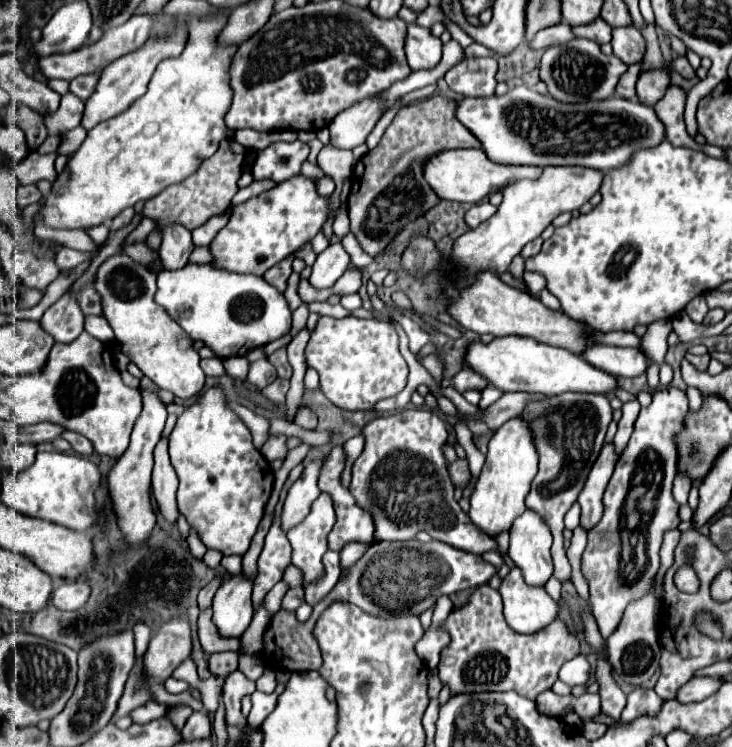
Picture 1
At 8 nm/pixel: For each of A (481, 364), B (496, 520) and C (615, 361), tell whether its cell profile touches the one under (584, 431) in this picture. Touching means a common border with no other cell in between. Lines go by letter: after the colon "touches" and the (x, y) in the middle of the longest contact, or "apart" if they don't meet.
A: touches (577, 392)
B: touches (537, 457)
C: apart

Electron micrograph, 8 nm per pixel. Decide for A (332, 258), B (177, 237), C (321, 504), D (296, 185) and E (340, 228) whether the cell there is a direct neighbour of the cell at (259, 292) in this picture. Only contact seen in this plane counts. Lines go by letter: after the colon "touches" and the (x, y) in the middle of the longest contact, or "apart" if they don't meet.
A: apart
B: touches (176, 269)
C: apart
D: touches (235, 272)
E: apart

